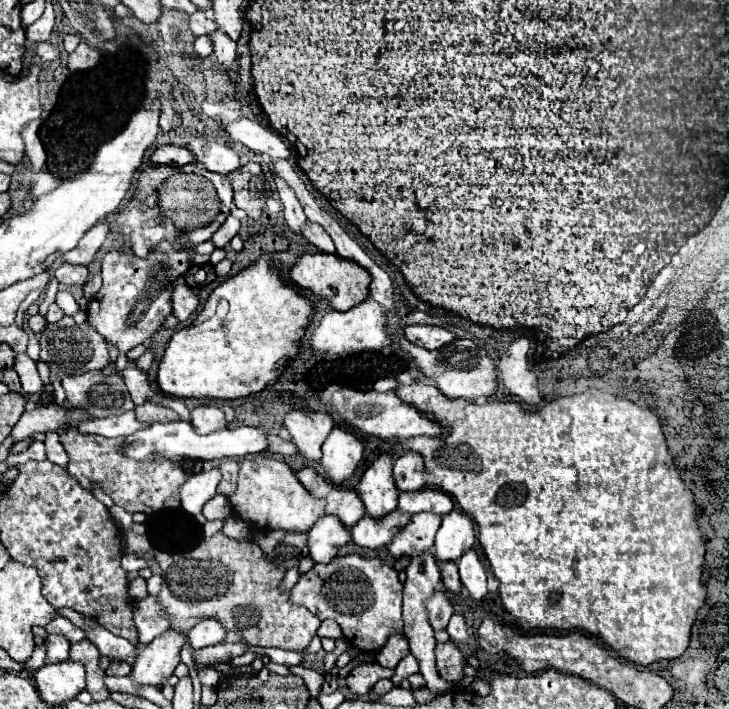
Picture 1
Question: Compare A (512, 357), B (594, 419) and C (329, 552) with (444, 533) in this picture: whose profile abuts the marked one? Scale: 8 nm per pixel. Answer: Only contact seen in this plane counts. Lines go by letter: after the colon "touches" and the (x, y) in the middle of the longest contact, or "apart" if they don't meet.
A: apart
B: touches (473, 522)
C: apart

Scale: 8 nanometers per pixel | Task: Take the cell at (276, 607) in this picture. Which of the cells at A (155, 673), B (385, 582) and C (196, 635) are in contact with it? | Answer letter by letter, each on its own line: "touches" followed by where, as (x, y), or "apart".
A: touches (177, 631)
B: touches (303, 606)
C: touches (208, 618)

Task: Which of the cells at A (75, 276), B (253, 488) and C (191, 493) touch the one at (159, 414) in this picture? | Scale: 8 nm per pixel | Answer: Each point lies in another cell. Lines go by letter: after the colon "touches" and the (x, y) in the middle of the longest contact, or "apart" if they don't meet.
A: apart
B: apart
C: apart

